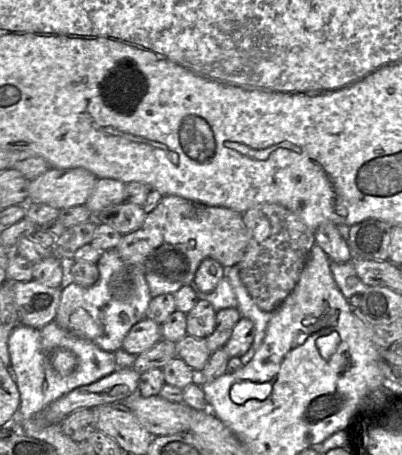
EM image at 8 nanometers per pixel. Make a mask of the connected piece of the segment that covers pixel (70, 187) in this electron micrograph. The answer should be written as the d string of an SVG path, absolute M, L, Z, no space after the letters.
M50 168L30 180L28 202L47 204L58 210L85 205L97 180L84 168Z

